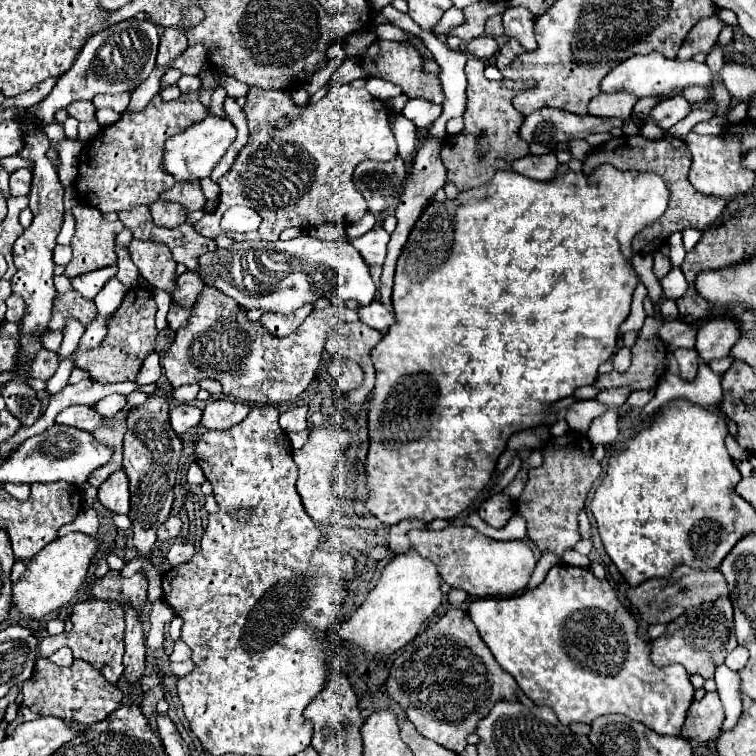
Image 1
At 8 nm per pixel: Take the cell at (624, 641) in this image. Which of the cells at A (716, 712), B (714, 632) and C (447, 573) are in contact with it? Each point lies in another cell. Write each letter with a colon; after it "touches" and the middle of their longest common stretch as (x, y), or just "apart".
A: touches (685, 716)
B: touches (665, 665)
C: touches (499, 596)

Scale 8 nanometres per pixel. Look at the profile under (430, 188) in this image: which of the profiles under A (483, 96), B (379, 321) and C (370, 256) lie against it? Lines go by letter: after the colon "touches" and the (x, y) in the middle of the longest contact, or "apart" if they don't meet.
A: touches (442, 162)
B: touches (386, 307)
C: touches (386, 250)

